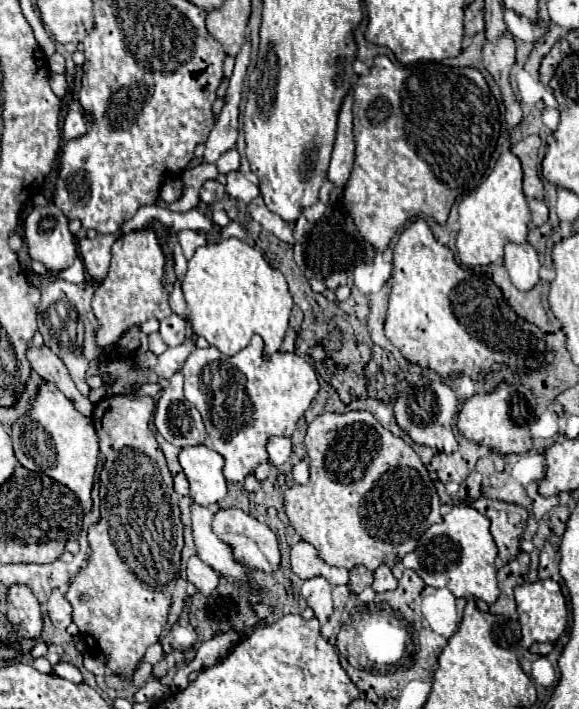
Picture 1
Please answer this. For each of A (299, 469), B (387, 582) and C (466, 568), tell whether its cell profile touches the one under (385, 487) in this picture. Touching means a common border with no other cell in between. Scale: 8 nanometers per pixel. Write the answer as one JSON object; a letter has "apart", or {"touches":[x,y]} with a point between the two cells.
{"A":{"touches":[309,473]},"B":{"touches":[383,563]},"C":{"touches":[420,537]}}

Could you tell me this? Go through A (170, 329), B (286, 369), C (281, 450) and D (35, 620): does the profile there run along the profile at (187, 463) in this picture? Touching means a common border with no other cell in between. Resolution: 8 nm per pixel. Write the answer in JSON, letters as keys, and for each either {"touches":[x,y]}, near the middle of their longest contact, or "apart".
{"A":"apart","B":{"touches":[223,460]},"C":"apart","D":"apart"}

